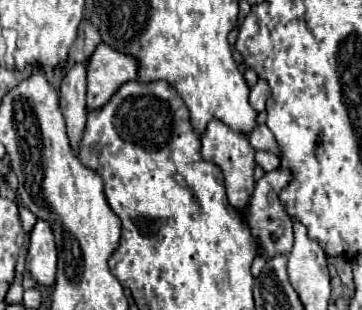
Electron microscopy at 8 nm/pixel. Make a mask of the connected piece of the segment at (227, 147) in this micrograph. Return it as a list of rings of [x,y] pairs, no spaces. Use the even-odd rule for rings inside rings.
[[[213,119],[207,125],[207,131],[201,135],[201,143],[203,143],[203,149],[201,149],[203,159],[217,163],[225,175],[225,189],[227,189],[229,205],[235,207],[237,211],[243,211],[255,189],[255,179],[253,179],[255,149],[251,147],[251,143],[247,141],[247,137],[243,133],[235,133],[233,129],[229,129],[225,123],[221,123],[217,119]]]

